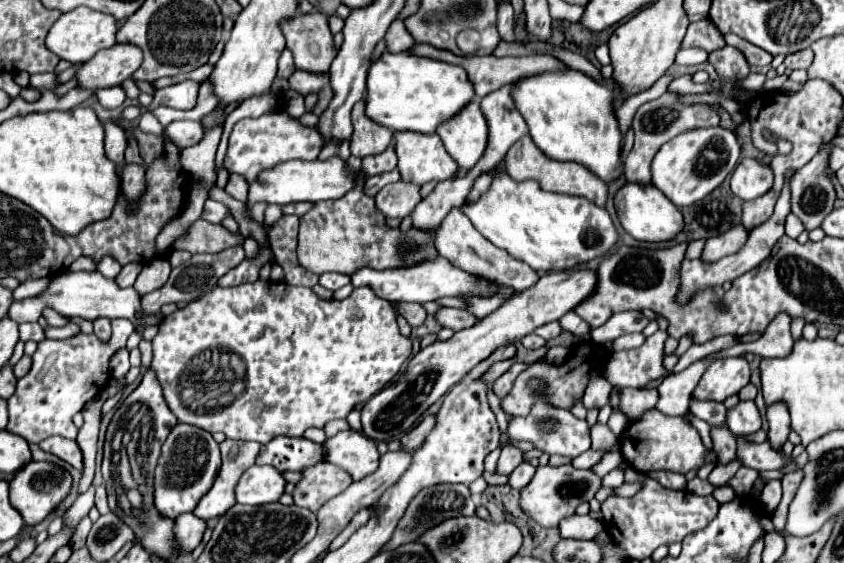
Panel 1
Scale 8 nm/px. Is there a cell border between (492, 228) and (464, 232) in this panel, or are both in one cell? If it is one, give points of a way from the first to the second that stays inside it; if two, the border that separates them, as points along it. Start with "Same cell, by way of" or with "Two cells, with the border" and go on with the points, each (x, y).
Two cells, with the border (461, 208), (461, 211), (469, 217), (475, 229), (486, 240), (491, 241), (495, 247), (504, 249), (514, 260), (526, 263), (539, 275)

